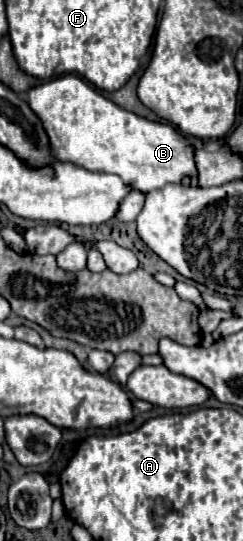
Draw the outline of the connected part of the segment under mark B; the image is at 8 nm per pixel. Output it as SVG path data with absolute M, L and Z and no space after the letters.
M67 74L31 88L29 106L41 118L61 162L91 172L119 174L127 186L141 194L149 194L171 182L179 184L185 176L197 176L195 146L173 126L151 122L119 108L79 76Z

